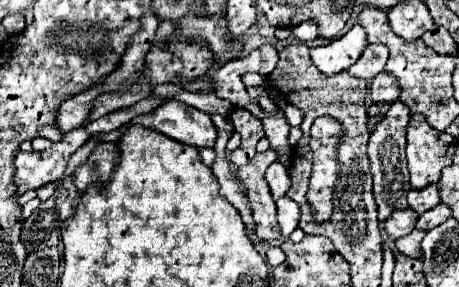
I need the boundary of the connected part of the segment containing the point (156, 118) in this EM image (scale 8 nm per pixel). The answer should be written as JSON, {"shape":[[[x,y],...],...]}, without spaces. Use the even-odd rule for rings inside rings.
{"shape":[[[168,99],[162,105],[158,105],[154,111],[150,111],[146,115],[136,115],[130,123],[122,125],[122,127],[106,133],[106,135],[98,133],[96,137],[100,141],[118,141],[118,137],[122,137],[122,133],[126,133],[126,129],[130,129],[132,125],[142,125],[146,129],[158,131],[158,133],[168,135],[168,137],[172,137],[172,139],[176,139],[176,141],[180,141],[184,145],[194,145],[194,147],[214,147],[214,141],[216,141],[216,135],[218,135],[218,131],[216,131],[216,127],[214,127],[208,113],[204,113],[204,111],[200,111],[196,107],[190,107],[186,103],[180,103],[176,99]]]}

